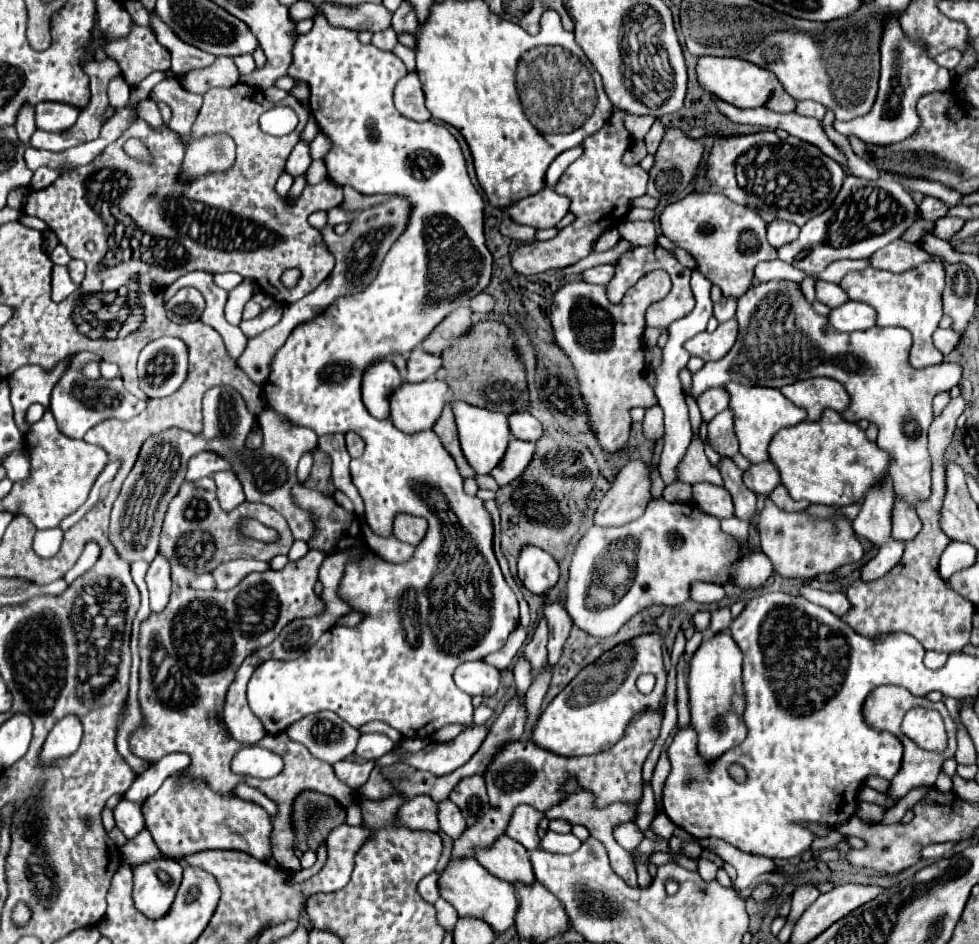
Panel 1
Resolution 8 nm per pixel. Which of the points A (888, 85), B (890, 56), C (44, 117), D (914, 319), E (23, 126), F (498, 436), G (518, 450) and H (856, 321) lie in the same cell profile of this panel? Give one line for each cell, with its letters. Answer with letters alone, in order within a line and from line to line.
A B
C
D
E
F
G
H

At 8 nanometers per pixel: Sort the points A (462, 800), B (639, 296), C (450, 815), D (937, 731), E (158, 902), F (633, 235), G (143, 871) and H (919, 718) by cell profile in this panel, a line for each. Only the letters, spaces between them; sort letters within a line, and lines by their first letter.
A
B
C
D H
E G
F

